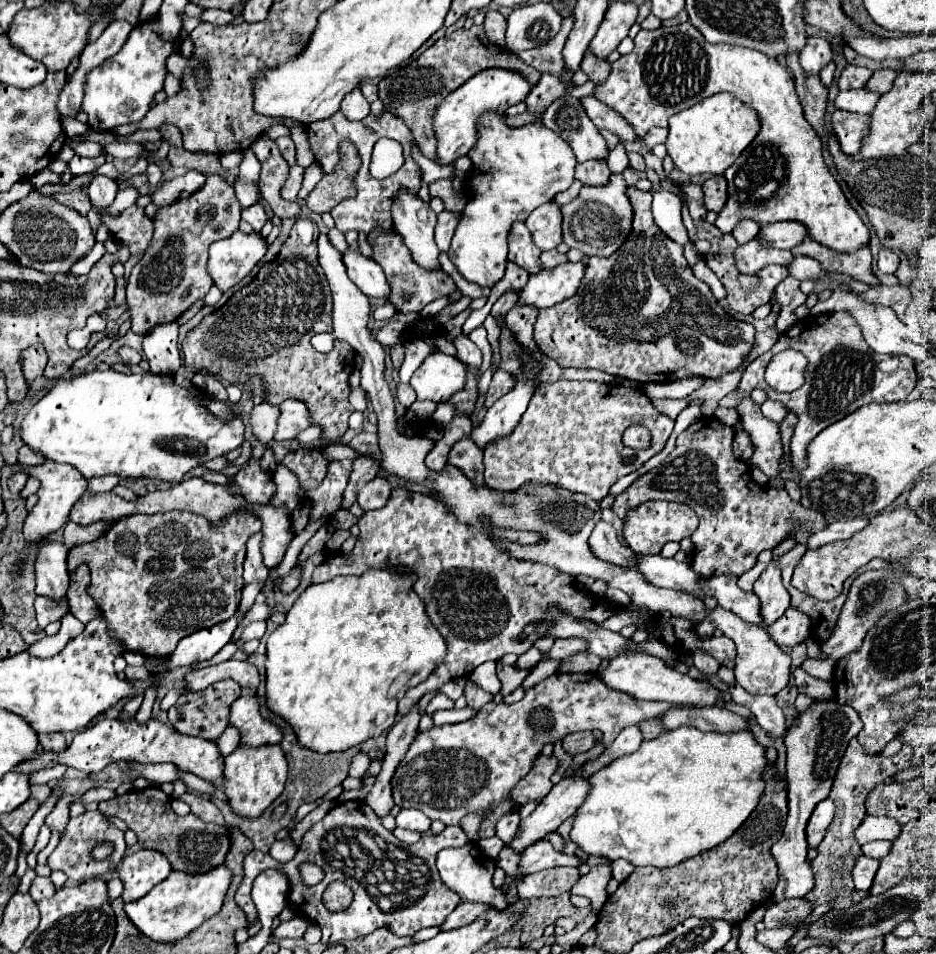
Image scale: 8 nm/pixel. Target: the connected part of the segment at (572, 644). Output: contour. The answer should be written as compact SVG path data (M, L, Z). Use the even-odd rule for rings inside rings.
M571 637L571 639L557 639L549 657L557 657L557 659L567 659L575 653L587 651L587 641L579 641L579 637Z

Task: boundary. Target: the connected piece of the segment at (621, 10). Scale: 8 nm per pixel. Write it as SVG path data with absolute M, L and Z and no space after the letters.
M611 3L603 23L597 29L597 35L589 45L589 51L599 59L607 59L607 55L615 51L617 45L627 37L635 19L637 7L633 3Z

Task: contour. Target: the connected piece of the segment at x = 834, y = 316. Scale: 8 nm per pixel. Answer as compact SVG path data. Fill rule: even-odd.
M837 311L837 313L829 313L829 315L817 315L817 317L809 315L805 319L799 319L789 331L785 331L779 337L779 341L767 353L757 357L745 369L737 389L741 393L745 393L745 391L749 393L755 387L765 389L769 399L781 401L787 405L789 411L797 413L799 423L797 423L795 433L791 437L791 461L797 467L797 471L801 471L807 445L813 441L813 437L819 431L823 431L831 423L837 423L839 419L847 417L849 413L857 411L859 407L863 407L867 403L881 403L881 401L883 403L897 403L897 401L903 401L913 391L915 371L913 371L911 359L901 357L901 365L897 367L897 371L893 371L897 383L893 383L893 373L885 373L879 369L879 361L881 361L881 355L877 355L869 349L869 345L865 343L863 335L859 331L857 321L853 319L853 315L849 311ZM785 349L801 351L809 359L809 365L805 371L805 385L793 393L779 393L773 387L769 387L767 381L763 379L765 367L771 361L771 357L775 353L785 351ZM899 379L909 381L909 383L901 385Z

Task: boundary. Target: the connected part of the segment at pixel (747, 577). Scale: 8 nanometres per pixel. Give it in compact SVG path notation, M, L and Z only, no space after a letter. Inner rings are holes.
M757 563L751 571L747 571L747 573L743 573L743 575L739 577L737 585L739 585L739 587L743 587L743 591L751 591L751 589L753 589L753 583L757 581L757 577L761 575L761 571L763 571L763 569L765 569L765 565Z

